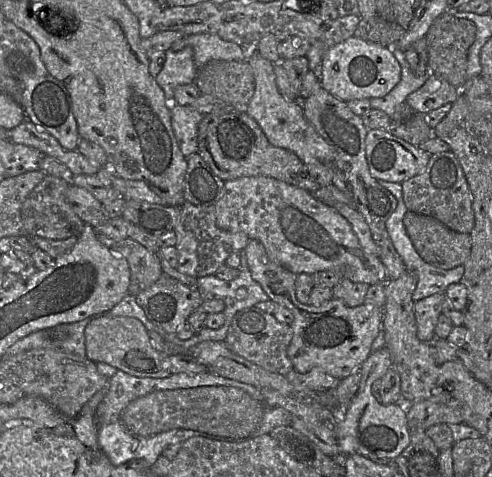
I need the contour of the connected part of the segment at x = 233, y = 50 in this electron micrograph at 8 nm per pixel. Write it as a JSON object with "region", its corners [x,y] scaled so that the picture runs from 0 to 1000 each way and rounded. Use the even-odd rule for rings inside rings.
{"region":[[[386,71],[356,86],[348,103],[364,107],[378,96],[392,103],[392,126],[400,143],[431,126],[494,128],[500,126],[498,103],[488,94],[453,84],[437,71]]]}

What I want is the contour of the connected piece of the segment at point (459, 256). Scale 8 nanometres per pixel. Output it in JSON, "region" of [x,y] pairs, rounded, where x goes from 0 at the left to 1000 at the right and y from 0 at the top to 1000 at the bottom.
{"region":[[[827,442],[821,474],[843,520],[900,566],[943,556],[957,526],[953,491],[921,484],[888,459]]]}

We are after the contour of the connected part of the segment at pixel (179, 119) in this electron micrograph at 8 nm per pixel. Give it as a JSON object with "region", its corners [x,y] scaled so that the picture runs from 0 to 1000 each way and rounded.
{"region":[[[346,216],[348,262],[370,323],[382,327],[402,319],[402,262],[413,245],[382,220]]]}

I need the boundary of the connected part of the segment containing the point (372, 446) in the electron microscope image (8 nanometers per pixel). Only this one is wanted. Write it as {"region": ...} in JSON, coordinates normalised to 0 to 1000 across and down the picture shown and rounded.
{"region":[[[785,727],[756,738],[734,765],[736,790],[728,822],[687,872],[685,922],[693,956],[734,954],[752,964],[803,964],[831,933],[835,906],[825,864],[809,847],[774,845],[756,824],[758,803],[774,795],[795,767],[795,744]]]}

